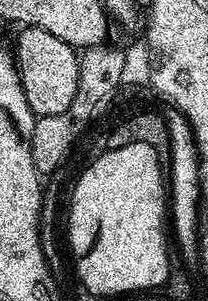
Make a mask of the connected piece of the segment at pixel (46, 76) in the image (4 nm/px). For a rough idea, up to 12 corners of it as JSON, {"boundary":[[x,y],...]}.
{"boundary":[[25,27],[16,65],[39,118],[76,96],[79,51]]}

